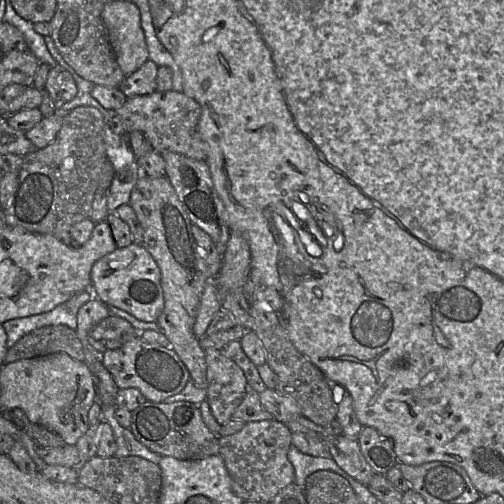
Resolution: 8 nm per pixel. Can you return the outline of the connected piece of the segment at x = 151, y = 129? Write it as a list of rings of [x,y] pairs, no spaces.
[[[154,91],[149,94],[127,98],[125,103],[115,110],[125,129],[125,135],[134,130],[145,134],[153,150],[171,151],[197,160],[206,160],[209,145],[202,139],[198,130],[201,107],[193,98],[184,92]]]

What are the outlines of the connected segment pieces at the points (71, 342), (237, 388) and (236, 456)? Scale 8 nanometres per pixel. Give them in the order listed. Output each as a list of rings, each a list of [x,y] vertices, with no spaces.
[[[66,325],[42,326],[25,334],[8,349],[4,362],[7,364],[57,352],[85,362],[82,342],[76,331]]]
[[[206,348],[205,355],[208,379],[206,401],[217,422],[223,425],[232,419],[248,383],[241,368],[221,350]]]
[[[277,420],[247,422],[240,431],[219,436],[218,441],[233,491],[243,501],[270,503],[282,488],[295,481],[295,470],[288,459],[292,432],[286,424]]]

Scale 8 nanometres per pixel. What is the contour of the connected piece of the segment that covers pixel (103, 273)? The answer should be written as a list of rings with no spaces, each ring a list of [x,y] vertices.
[[[131,243],[125,247],[117,247],[97,260],[91,269],[91,286],[94,297],[107,306],[124,310],[141,321],[157,322],[164,308],[160,268],[141,244]]]

